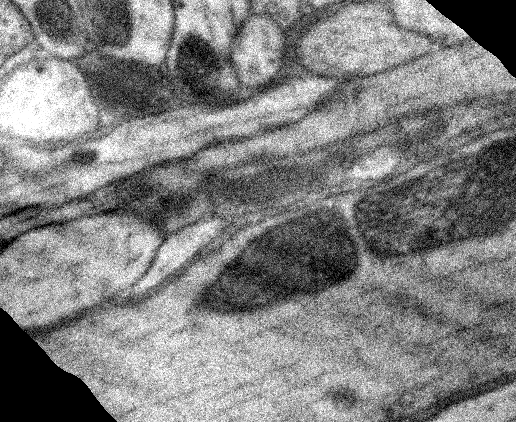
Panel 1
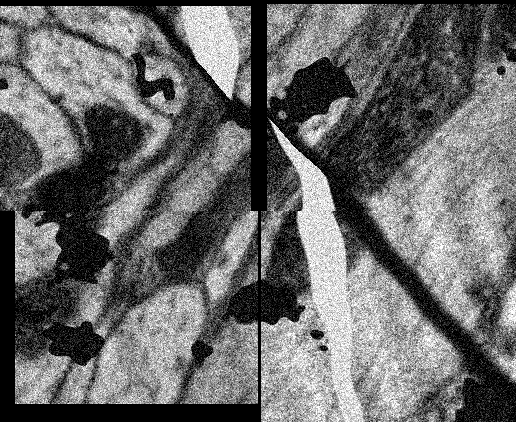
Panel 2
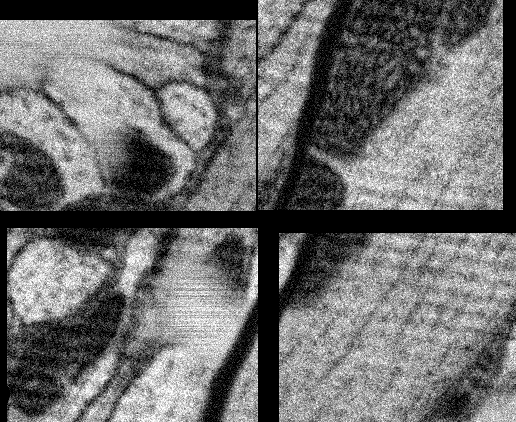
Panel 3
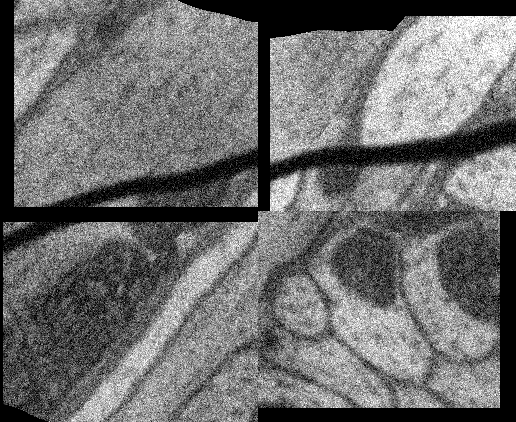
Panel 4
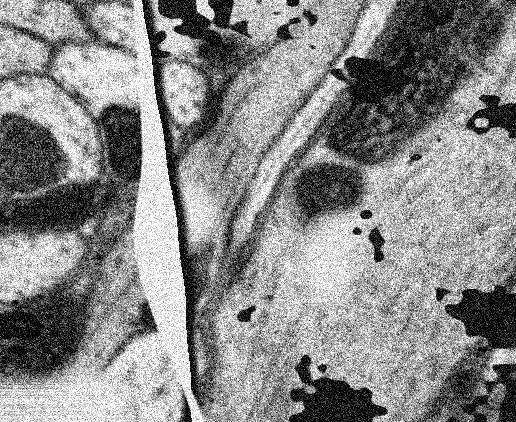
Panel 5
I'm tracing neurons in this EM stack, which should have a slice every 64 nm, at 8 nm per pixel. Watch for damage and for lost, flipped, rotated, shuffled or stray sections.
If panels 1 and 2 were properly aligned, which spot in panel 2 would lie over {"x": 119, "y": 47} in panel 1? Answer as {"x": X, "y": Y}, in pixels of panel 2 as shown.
{"x": 33, "y": 170}

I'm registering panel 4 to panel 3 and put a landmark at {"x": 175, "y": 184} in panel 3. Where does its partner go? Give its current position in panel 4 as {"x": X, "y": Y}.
{"x": 336, "y": 245}

